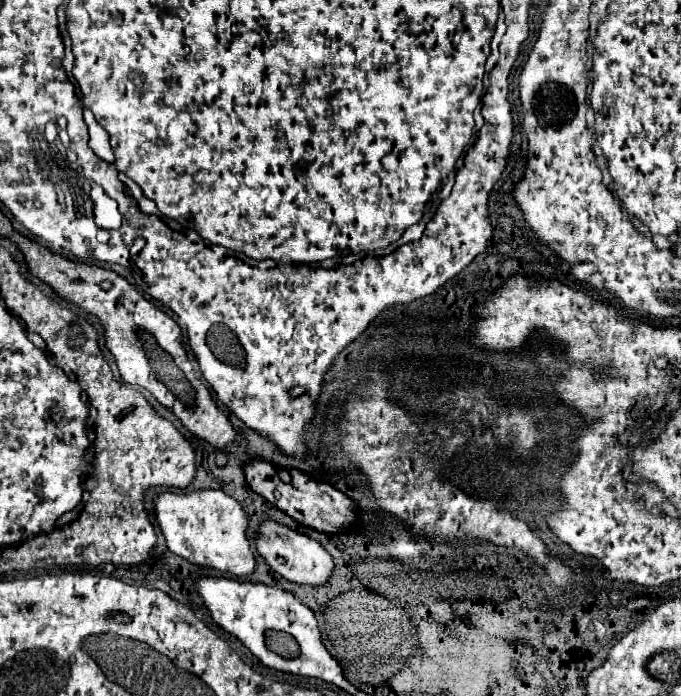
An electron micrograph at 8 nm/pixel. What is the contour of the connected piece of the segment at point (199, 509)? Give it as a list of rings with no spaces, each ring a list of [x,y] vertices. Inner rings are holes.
[[[199,490],[191,494],[161,492],[155,500],[155,516],[173,554],[219,572],[245,578],[255,572],[257,556],[247,540],[249,518],[243,506],[221,490]]]

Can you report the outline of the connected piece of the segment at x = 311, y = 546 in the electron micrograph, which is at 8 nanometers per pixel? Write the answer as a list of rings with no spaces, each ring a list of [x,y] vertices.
[[[267,520],[259,526],[257,530],[257,552],[267,560],[267,564],[279,572],[283,578],[297,582],[297,584],[309,584],[309,586],[321,586],[327,584],[335,564],[333,564],[333,556],[313,538],[299,534],[279,522]]]

